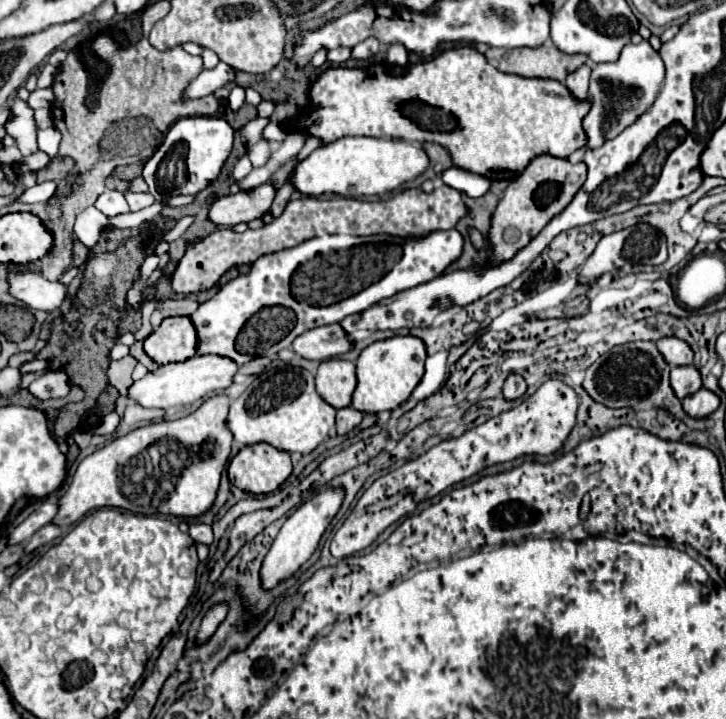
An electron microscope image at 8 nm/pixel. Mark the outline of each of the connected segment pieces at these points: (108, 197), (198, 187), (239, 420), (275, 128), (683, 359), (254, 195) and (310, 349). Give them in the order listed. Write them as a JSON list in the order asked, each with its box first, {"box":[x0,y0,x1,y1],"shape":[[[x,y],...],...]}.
[{"box":[95,190,130,218],"shape":[[[109,190],[109,192],[103,192],[103,194],[97,198],[95,208],[101,210],[101,212],[109,218],[130,211],[123,193],[115,192],[115,190],[113,190],[113,192],[111,192],[111,190]]]},{"box":[143,116,235,200],"shape":[[[191,116],[177,120],[143,168],[143,178],[149,186],[149,192],[155,196],[155,200],[201,192],[219,176],[227,156],[231,154],[233,136],[235,130],[223,118]]]},{"box":[227,364,337,454],"shape":[[[285,364],[261,372],[251,386],[231,402],[227,428],[241,444],[267,442],[285,452],[309,454],[329,436],[329,430],[335,426],[335,412],[337,410],[317,394],[311,372]]]},{"box":[263,122,285,142],"shape":[[[269,122],[267,128],[263,130],[263,138],[267,138],[269,142],[283,142],[285,140],[285,128],[281,124],[275,124],[275,122]]]},{"box":[657,336,693,366],"shape":[[[667,336],[665,340],[657,340],[657,348],[671,366],[693,364],[693,350],[685,340],[677,340],[677,336]]]},{"box":[207,184,275,226],"shape":[[[263,184],[245,192],[241,190],[237,194],[227,194],[211,204],[207,218],[215,226],[235,226],[241,222],[251,222],[255,218],[261,218],[271,208],[273,196],[275,188],[271,184]]]},{"box":[291,324,351,362],"shape":[[[333,324],[333,326],[321,326],[309,332],[303,332],[293,340],[291,348],[301,358],[321,362],[321,360],[329,360],[345,354],[347,350],[351,350],[351,342],[347,340],[341,326]]]}]

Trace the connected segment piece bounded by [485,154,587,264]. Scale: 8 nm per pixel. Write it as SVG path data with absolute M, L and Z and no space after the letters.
M549 154L533 158L525 172L505 188L491 216L491 228L487 234L491 252L485 264L501 264L501 260L511 260L521 248L525 248L525 244L529 244L529 240L533 240L533 236L537 236L547 226L547 222L573 200L585 182L585 176L587 166L583 162L571 164L569 160L561 160Z

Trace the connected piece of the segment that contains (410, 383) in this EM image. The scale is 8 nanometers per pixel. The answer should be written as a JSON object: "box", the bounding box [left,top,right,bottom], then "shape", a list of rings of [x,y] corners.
{"box":[353,336,425,412],"shape":[[[393,336],[373,342],[357,358],[357,388],[353,392],[353,408],[361,412],[393,410],[405,402],[423,376],[425,344],[415,336]]]}

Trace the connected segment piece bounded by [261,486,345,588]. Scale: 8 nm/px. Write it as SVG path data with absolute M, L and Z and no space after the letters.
M323 488L319 490L311 500L307 500L305 504L301 504L283 524L281 532L277 534L271 550L267 552L265 560L263 560L263 568L261 568L261 580L265 588L273 588L277 582L289 578L303 562L307 562L311 558L311 554L315 552L315 548L319 546L319 540L327 528L327 524L335 518L335 514L339 512L341 504L345 498L345 490L343 488Z

